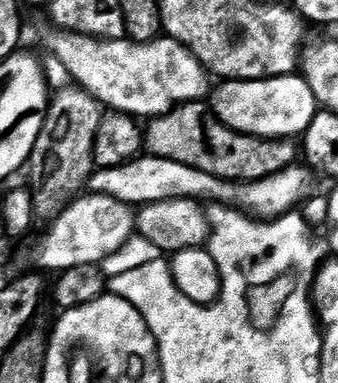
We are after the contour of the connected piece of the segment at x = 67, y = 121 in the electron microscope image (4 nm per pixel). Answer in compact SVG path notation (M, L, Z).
M72 87L52 97L45 112L43 130L35 142L27 165L34 217L46 216L49 222L56 220L67 205L82 195L89 177L95 171L93 143L97 141L97 131L103 119L103 106L84 88Z

